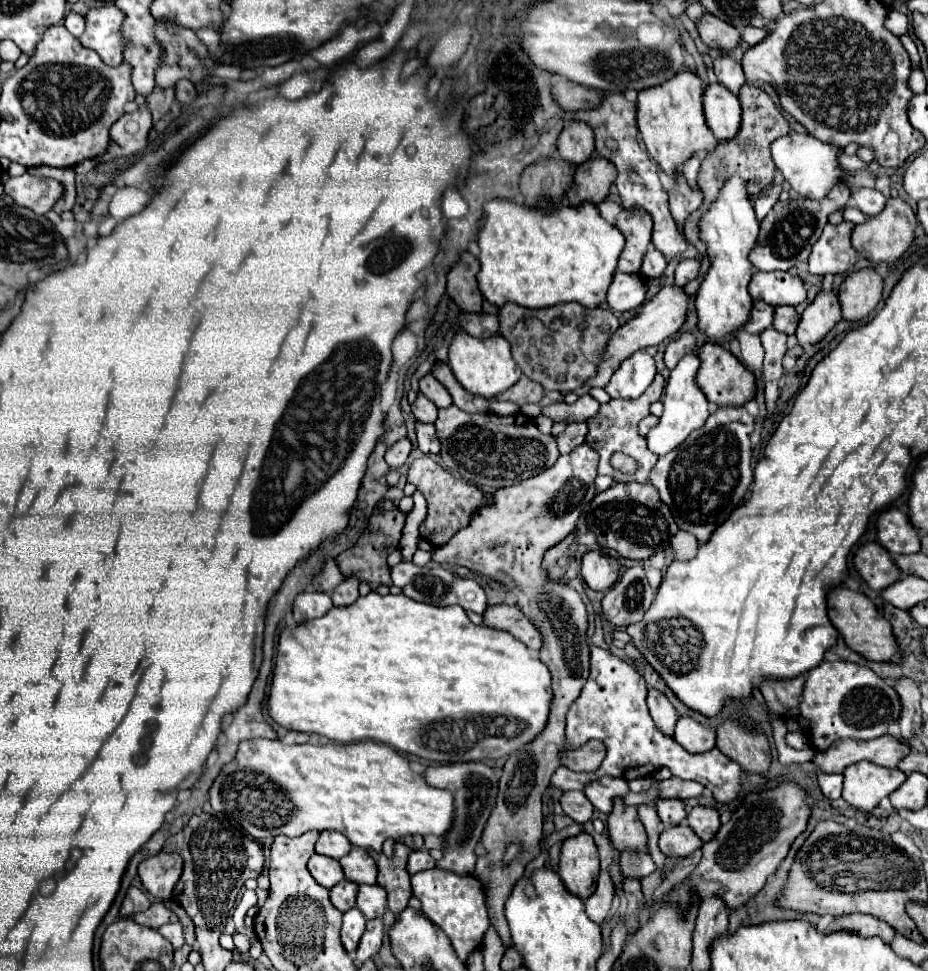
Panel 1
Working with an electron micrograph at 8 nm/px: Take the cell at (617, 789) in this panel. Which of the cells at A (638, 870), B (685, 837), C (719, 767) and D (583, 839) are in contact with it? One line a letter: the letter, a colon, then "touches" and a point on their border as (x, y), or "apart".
A: apart
B: apart
C: touches (602, 776)
D: apart

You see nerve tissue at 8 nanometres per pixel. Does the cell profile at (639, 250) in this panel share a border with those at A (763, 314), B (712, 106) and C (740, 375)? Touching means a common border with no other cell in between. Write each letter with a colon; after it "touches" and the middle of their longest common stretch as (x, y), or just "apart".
A: apart
B: apart
C: apart

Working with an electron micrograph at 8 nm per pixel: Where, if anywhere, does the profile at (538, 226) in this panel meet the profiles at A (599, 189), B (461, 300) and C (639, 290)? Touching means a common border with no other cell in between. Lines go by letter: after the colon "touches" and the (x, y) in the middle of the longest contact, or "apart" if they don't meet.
A: touches (579, 203)
B: touches (477, 279)
C: touches (608, 287)

